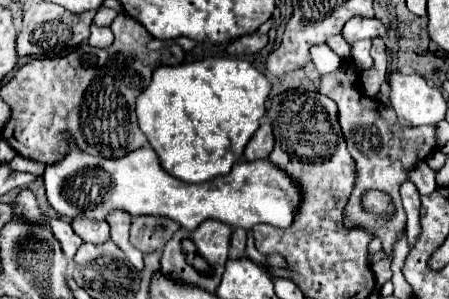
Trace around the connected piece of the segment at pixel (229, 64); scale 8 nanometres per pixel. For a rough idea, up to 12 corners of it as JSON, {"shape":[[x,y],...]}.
{"shape":[[239,58],[159,66],[137,122],[171,176],[227,174],[269,80]]}

